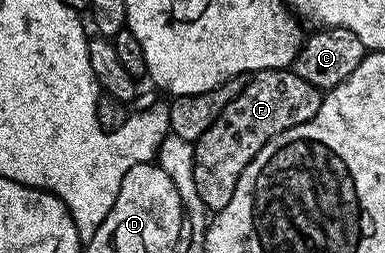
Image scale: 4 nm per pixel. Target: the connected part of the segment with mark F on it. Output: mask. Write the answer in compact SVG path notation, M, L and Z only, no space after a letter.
M281 67L278 69L262 69L249 78L250 81L241 90L235 92L234 98L218 112L217 117L197 141L193 142L194 146L194 171L196 191L199 192L200 199L206 205L207 210L217 211L223 209L232 199L232 191L248 163L276 135L296 127L300 123L308 123L316 111L320 111L323 90L317 89L312 83L308 83L304 77L290 67Z

